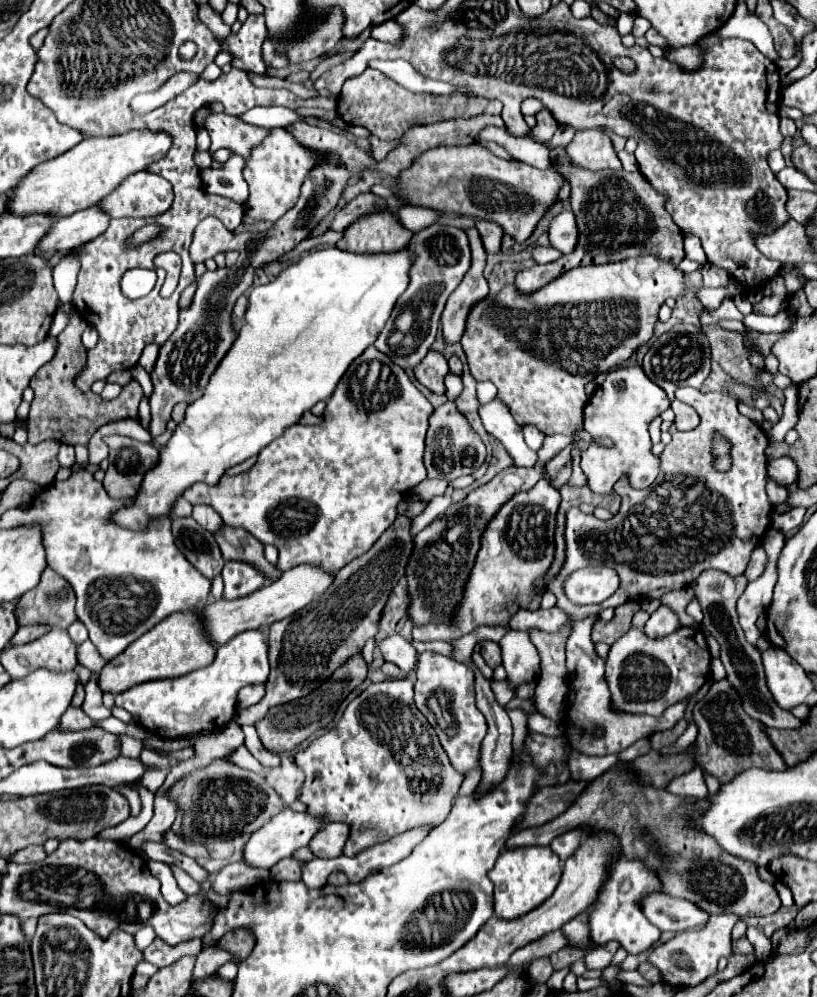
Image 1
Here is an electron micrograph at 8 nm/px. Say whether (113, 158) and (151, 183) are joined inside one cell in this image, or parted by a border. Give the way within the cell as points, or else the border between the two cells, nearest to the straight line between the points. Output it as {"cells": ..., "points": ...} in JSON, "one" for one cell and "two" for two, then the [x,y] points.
{"cells":"two","points":[[96,205],[99,200],[102,200],[102,197],[110,194],[127,177],[146,170]]}

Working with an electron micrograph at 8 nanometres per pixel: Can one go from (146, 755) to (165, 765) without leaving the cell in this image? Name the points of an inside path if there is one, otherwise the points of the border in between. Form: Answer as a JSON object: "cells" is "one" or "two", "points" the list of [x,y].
{"cells":"one","points":[[155,760]]}

